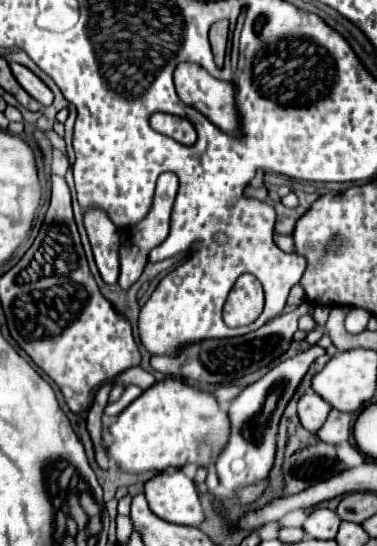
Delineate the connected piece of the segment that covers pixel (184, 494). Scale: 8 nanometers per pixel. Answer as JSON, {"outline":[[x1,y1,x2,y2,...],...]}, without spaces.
{"outline":[[182,471,160,473,144,485,150,511,174,525,200,527,206,519,192,479]]}

